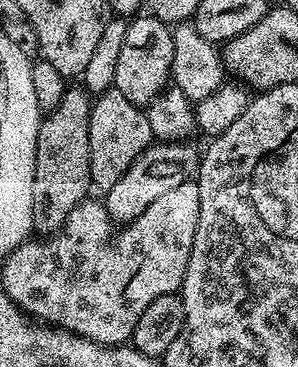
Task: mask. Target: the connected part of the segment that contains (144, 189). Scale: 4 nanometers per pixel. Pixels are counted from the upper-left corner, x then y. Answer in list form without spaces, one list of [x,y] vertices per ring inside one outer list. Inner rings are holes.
[[[162,141],[152,142],[151,146],[125,169],[121,181],[113,185],[113,189],[105,192],[105,215],[115,222],[115,225],[126,225],[133,222],[161,193],[169,193],[169,189],[177,189],[177,185],[188,182],[196,174],[199,160],[201,158],[200,148],[194,147],[194,142],[184,141],[182,143],[164,143]]]

